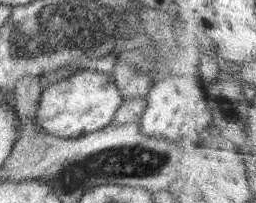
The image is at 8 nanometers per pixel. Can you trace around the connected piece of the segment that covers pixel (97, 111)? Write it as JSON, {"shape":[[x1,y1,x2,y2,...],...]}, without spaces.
{"shape":[[90,67,73,73,68,78,54,81,42,89,35,115,36,125,57,138,79,138,101,130,114,122,115,113,124,100,116,79]]}

